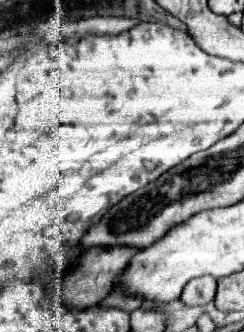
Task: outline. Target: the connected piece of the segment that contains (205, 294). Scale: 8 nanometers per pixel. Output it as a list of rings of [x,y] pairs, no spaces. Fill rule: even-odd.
[[[201,276],[201,278],[193,278],[181,294],[181,300],[189,306],[193,304],[207,304],[215,298],[215,290],[217,290],[217,280],[209,278],[209,276]]]

